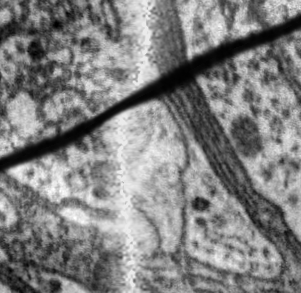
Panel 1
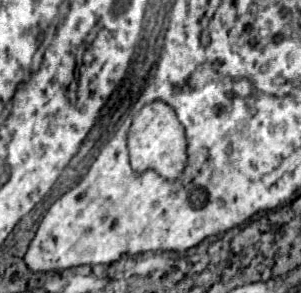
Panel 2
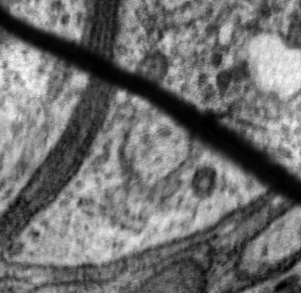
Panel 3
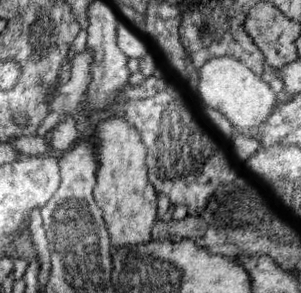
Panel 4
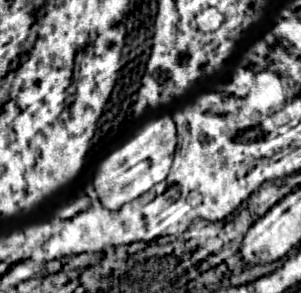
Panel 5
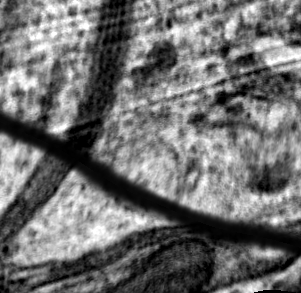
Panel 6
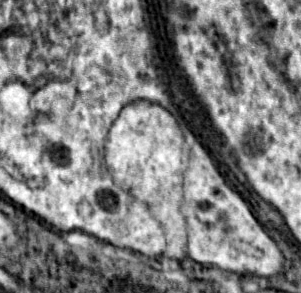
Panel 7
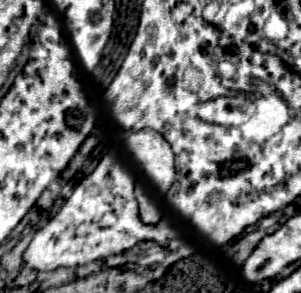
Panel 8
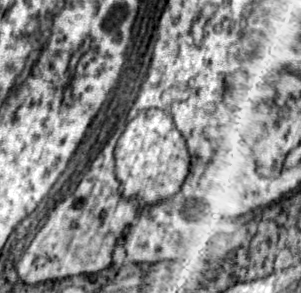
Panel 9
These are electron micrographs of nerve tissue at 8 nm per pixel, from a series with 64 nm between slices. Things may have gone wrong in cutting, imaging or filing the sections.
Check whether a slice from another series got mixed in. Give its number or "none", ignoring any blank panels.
4

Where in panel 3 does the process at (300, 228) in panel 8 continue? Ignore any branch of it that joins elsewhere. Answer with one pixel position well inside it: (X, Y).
(277, 243)

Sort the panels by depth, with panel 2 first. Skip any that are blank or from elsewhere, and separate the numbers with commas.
2, 9, 7, 1, 8, 5, 6, 3

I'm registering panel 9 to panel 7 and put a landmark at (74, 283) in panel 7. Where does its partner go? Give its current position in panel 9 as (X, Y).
(230, 273)

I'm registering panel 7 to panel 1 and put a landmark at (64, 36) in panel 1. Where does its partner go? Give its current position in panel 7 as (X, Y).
(60, 34)

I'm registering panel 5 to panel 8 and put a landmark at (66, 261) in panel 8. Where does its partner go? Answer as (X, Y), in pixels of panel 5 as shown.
(33, 253)

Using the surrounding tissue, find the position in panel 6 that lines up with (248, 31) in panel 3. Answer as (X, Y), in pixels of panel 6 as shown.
(250, 32)

